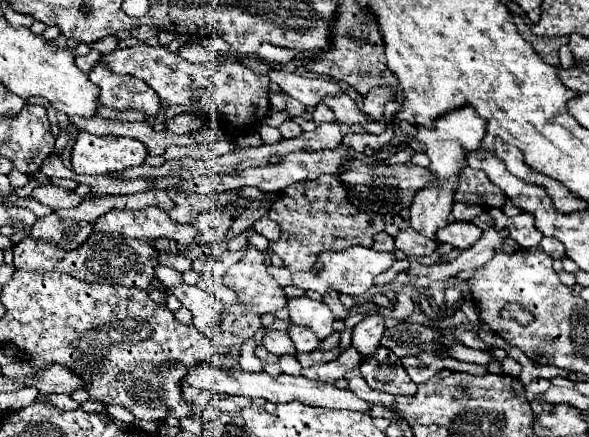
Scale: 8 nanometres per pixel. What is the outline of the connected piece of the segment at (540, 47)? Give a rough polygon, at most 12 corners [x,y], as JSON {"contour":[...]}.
{"contour":[[567,37],[537,39],[535,51],[551,65],[559,65],[559,55],[553,55]]}

